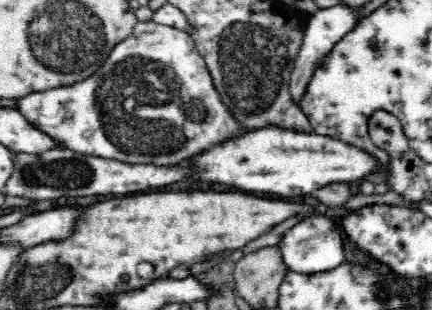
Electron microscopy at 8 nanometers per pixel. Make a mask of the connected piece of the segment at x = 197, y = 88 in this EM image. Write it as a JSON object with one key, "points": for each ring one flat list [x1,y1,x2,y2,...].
{"points":[[152,19,149,22,138,21,130,32,130,35,126,37,124,41,114,46,114,49,112,49,110,55,108,55,106,61,102,64,102,67,100,67,92,77,87,77,76,84,60,87,58,89,48,89,48,91,42,91,40,93,30,93,30,95,26,95,26,97,22,97,18,100,18,110,20,110,20,113,24,114,34,126,38,127,38,129,62,141,64,147,68,147,83,155,126,161,126,164,152,163,153,165,160,166,187,165,191,160,206,154,208,149,218,147,218,145,228,143,228,141,234,141,234,139,240,139,242,135,246,135,246,133,252,131,252,129,246,128,246,126,232,114,232,110,228,108,226,102,222,102,222,98,220,98,220,94,218,94,218,90,216,90,216,86,214,86,210,70,207,69,204,58,195,48,191,35,168,25,160,25]]}

